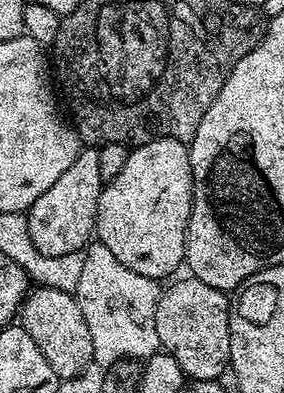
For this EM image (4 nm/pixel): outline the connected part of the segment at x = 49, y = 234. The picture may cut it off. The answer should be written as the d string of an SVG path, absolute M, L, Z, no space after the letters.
M81 148L78 159L26 211L30 239L42 255L79 253L93 240L98 199L106 182L98 168L98 148Z

